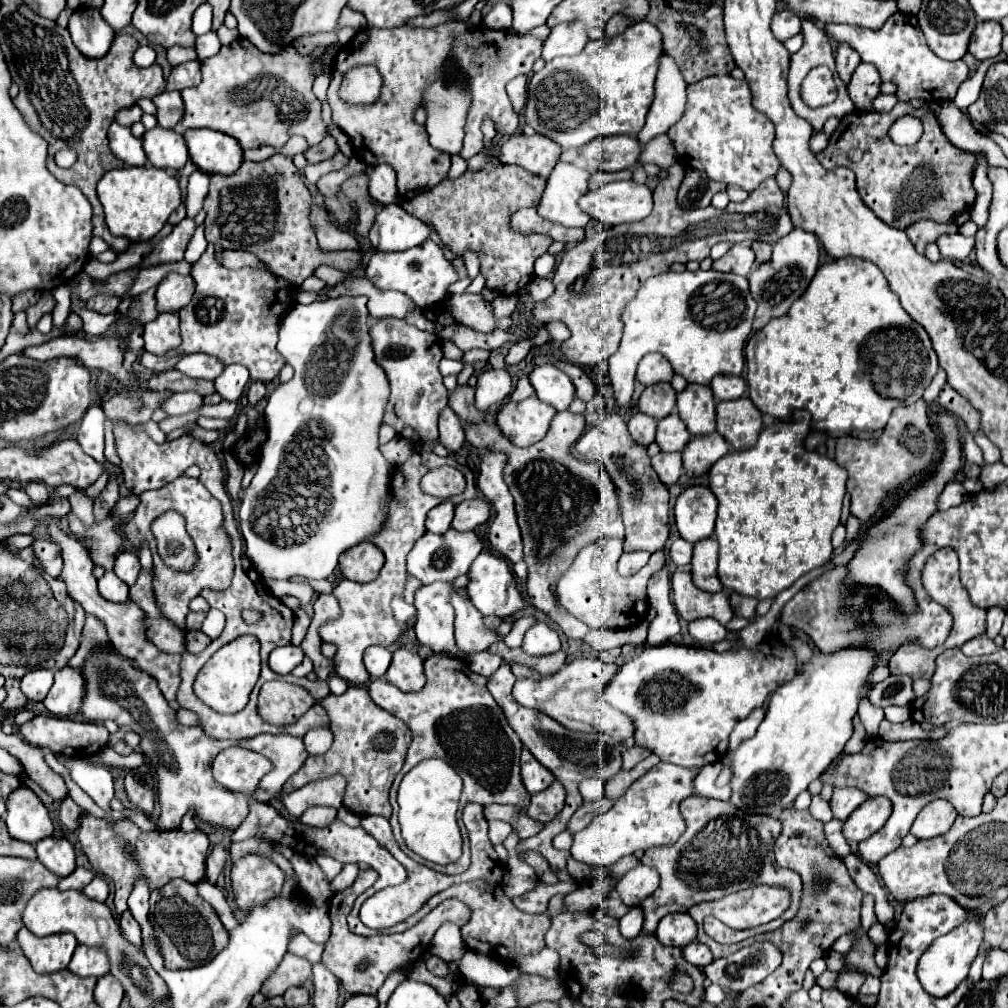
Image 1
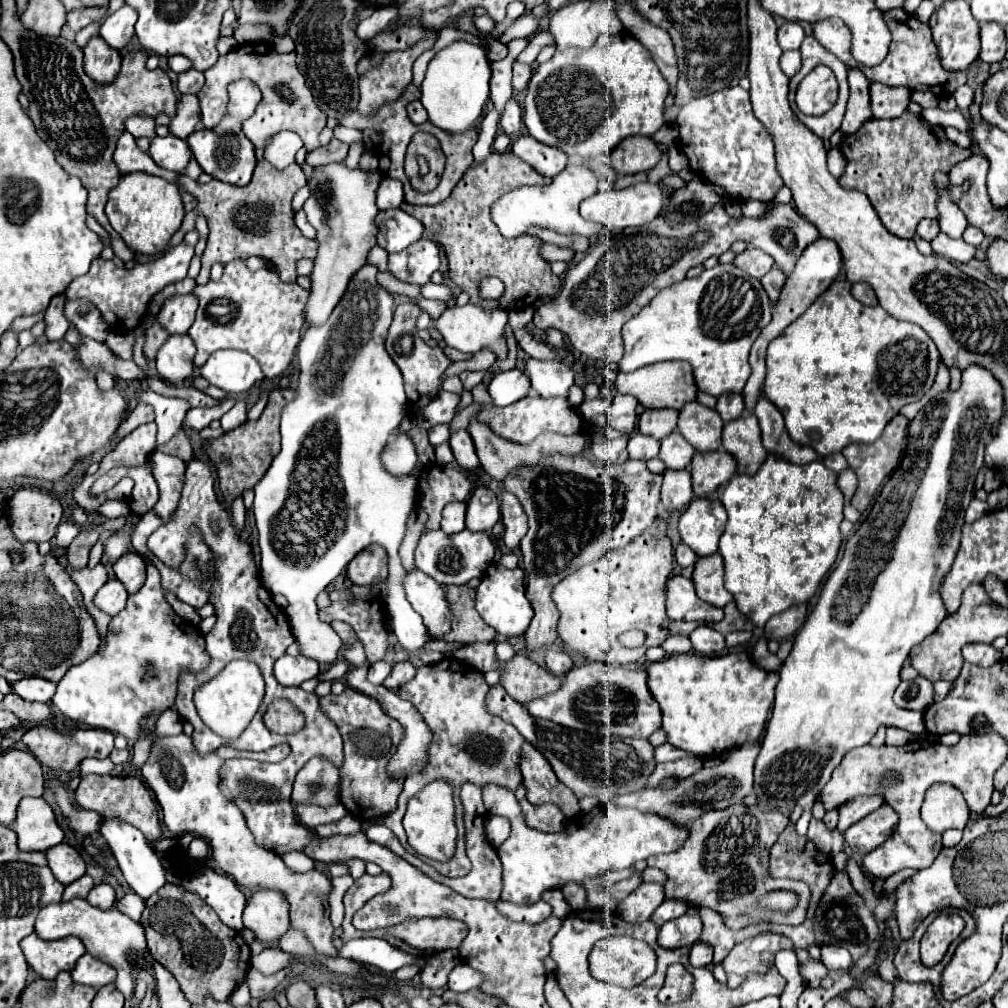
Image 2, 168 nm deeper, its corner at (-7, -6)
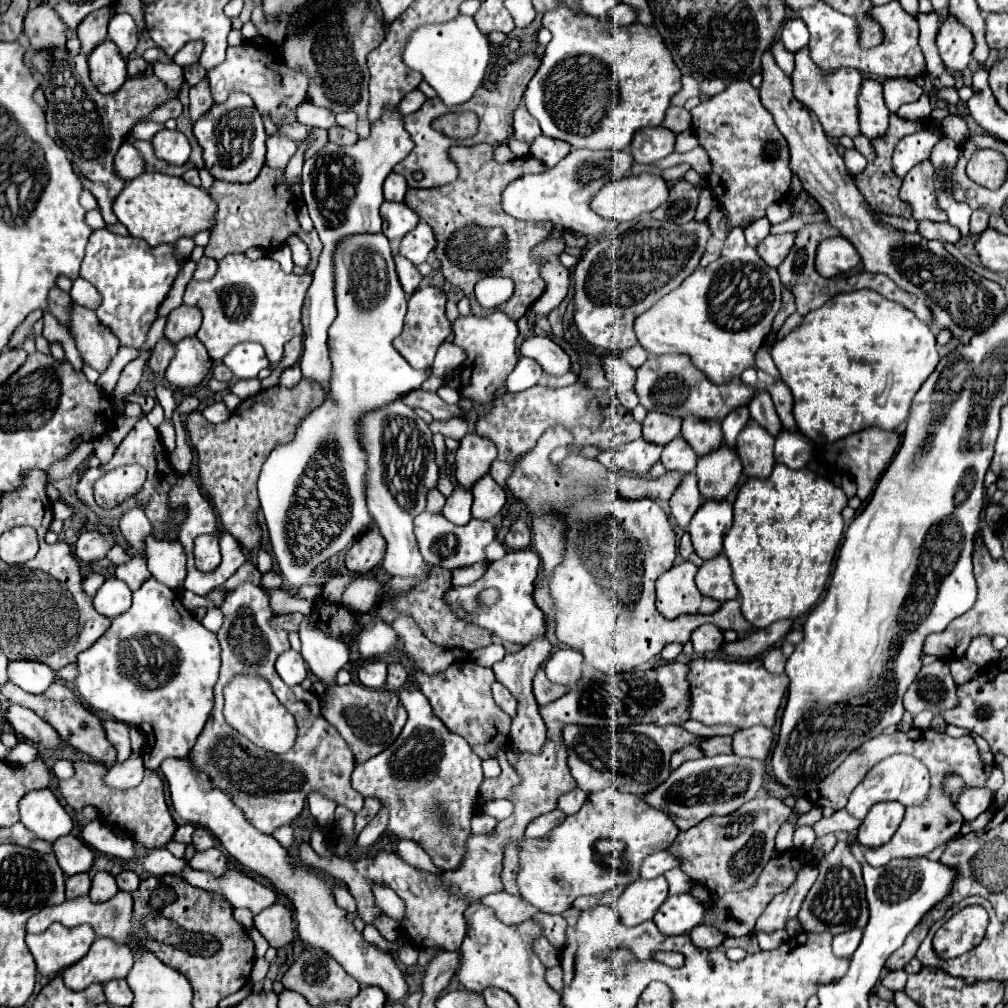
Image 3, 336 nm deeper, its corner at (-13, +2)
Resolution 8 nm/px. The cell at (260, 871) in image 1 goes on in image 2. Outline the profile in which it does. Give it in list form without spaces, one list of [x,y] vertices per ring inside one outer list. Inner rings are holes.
[[[254,890],[248,898],[246,910],[244,910],[244,926],[254,932],[256,940],[262,944],[276,944],[288,930],[290,918],[288,918],[288,902],[280,892],[272,890]]]

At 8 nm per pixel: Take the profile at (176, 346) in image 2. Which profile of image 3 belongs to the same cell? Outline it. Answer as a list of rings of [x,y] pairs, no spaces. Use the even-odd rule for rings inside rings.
[[[188,336],[176,344],[176,352],[166,368],[166,380],[178,388],[194,388],[210,368],[212,362],[204,344],[196,336]]]

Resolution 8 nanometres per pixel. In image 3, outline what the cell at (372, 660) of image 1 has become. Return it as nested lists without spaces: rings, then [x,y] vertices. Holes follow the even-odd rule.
[[[384,660],[364,662],[360,672],[358,672],[358,678],[368,688],[384,688],[384,684],[386,684],[386,670],[388,670],[388,664]]]

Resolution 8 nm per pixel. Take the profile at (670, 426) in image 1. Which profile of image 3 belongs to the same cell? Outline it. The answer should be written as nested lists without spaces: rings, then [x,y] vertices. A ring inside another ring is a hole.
[[[680,434],[664,446],[660,460],[668,470],[676,470],[680,474],[686,474],[696,468],[698,458],[696,458],[696,452],[688,446],[688,442],[684,442],[684,436]]]

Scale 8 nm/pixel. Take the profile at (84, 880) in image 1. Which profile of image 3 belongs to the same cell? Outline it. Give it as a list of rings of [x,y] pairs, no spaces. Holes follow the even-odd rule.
[[[88,872],[84,874],[76,874],[76,876],[70,876],[66,880],[66,898],[76,898],[76,896],[86,896],[90,892],[90,876]]]

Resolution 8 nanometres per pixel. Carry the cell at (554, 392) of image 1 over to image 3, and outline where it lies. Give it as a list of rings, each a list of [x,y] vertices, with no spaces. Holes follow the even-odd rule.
[[[532,336],[522,342],[520,354],[536,360],[548,376],[562,376],[570,372],[570,356],[548,336]]]

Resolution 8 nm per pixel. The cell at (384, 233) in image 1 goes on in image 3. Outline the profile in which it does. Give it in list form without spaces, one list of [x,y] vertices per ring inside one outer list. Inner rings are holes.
[[[384,202],[380,206],[380,216],[382,216],[382,232],[388,240],[404,238],[420,222],[418,214],[404,202]]]

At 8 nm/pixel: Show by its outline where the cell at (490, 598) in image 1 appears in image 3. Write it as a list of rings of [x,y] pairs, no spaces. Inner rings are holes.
[[[530,548],[508,550],[508,554],[502,560],[490,562],[486,574],[478,582],[474,582],[472,586],[450,588],[448,590],[448,602],[450,604],[460,602],[474,624],[478,624],[482,628],[488,628],[492,634],[500,636],[506,642],[514,642],[514,644],[524,646],[524,644],[532,642],[534,638],[538,638],[540,634],[544,634],[544,628],[546,628],[544,626],[544,614],[540,612],[540,608],[532,600],[532,590],[534,590],[534,580],[536,580],[536,574],[538,574],[538,566],[540,566],[540,558]],[[486,588],[496,588],[500,592],[500,600],[492,606],[480,604],[478,598],[476,598]]]

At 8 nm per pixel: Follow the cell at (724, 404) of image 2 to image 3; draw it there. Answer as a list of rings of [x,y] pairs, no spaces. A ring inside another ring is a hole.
[[[738,406],[738,410],[732,410],[732,414],[728,414],[728,418],[724,418],[722,422],[722,432],[728,444],[736,442],[736,436],[740,434],[740,430],[746,426],[746,422],[750,420],[750,412],[746,406]]]

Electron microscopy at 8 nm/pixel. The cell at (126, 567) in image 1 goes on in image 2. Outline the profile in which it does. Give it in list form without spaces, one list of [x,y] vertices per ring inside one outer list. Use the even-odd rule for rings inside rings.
[[[128,552],[120,556],[112,570],[116,580],[124,584],[128,594],[136,594],[142,588],[142,582],[146,580],[146,562],[136,552]]]

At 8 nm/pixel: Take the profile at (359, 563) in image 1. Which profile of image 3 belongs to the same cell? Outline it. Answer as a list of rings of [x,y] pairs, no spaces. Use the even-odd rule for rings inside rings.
[[[372,526],[348,550],[346,568],[354,574],[370,574],[382,562],[384,554],[386,554],[386,542],[380,530]]]

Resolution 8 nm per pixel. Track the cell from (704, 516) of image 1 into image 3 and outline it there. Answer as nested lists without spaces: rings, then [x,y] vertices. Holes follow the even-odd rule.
[[[728,500],[704,502],[692,516],[688,534],[692,536],[694,552],[702,560],[710,560],[722,552],[724,534],[732,526],[732,504]]]

